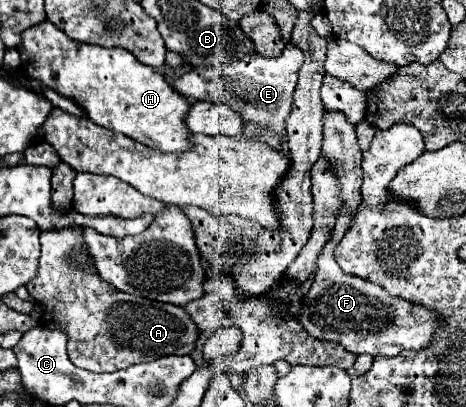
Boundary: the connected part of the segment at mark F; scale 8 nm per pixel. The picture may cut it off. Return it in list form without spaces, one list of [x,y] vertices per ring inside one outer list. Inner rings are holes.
[[[344,212],[336,222],[330,240],[318,256],[318,270],[302,306],[300,320],[308,334],[320,340],[332,340],[348,348],[354,354],[370,356],[398,356],[404,350],[424,350],[432,344],[434,334],[444,328],[440,312],[432,308],[412,304],[398,296],[390,296],[382,286],[370,280],[344,274],[334,258],[334,248],[348,230],[348,218]]]

